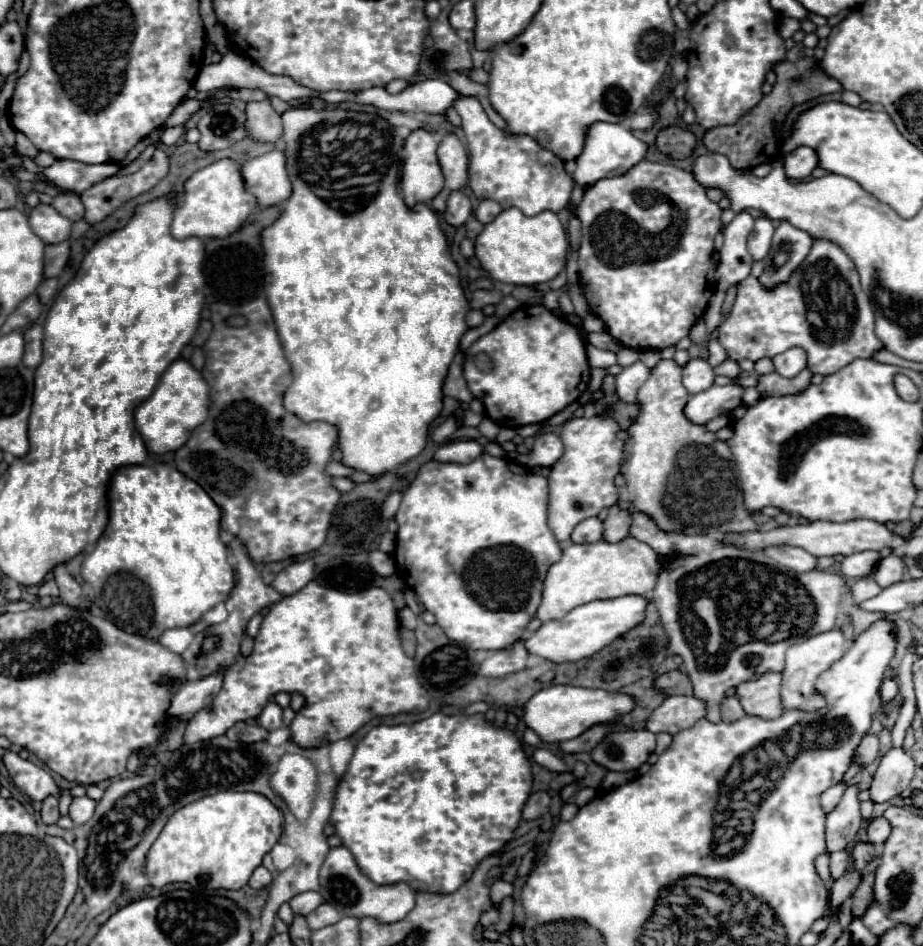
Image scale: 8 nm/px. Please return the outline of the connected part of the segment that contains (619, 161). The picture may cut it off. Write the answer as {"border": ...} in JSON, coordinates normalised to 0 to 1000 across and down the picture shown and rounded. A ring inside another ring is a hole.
{"border":[[[645,130],[636,138],[636,149],[629,160],[629,164],[623,168],[625,179],[623,179],[623,191],[632,198],[642,196],[645,191],[653,187],[668,187],[675,185],[681,177],[692,172],[701,162],[701,155],[697,149],[686,145],[686,141],[668,130]]]}

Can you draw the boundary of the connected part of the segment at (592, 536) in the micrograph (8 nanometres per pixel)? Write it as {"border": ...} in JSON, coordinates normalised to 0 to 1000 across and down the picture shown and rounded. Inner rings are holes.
{"border":[[[638,547],[621,559],[619,572],[621,574],[645,574],[651,570],[651,563],[653,563],[653,553],[647,547]]]}

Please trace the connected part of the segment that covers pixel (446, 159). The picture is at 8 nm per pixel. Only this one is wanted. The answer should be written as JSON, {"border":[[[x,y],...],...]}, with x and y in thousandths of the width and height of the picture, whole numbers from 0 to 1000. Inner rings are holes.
{"border":[[[484,143],[480,145],[473,158],[473,166],[476,166],[480,187],[482,187],[482,198],[467,212],[467,219],[469,223],[480,225],[486,204],[499,202],[506,196],[506,160],[493,143]]]}

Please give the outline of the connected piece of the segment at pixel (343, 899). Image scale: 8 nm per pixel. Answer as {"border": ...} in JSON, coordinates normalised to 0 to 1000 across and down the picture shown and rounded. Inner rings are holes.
{"border":[[[372,893],[361,895],[354,906],[352,912],[348,914],[346,921],[346,944],[350,948],[350,955],[361,957],[369,967],[380,967],[380,969],[406,969],[413,976],[428,976],[434,974],[447,959],[450,959],[450,944],[447,940],[432,931],[428,936],[406,936],[402,929],[398,929],[387,912],[385,906],[380,904],[380,900]]]}

